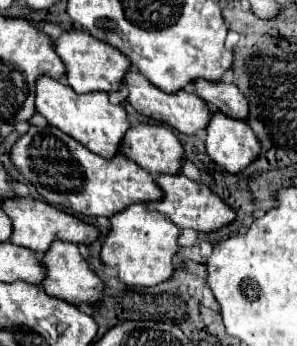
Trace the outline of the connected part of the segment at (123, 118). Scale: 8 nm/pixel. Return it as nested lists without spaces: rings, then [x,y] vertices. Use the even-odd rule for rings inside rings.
[[[40,77],[36,81],[36,109],[52,127],[58,127],[72,139],[78,139],[86,149],[106,159],[114,157],[114,153],[120,153],[120,143],[130,129],[124,105],[112,105],[108,101],[108,93],[78,95],[74,89],[70,89],[70,85],[52,77]]]

